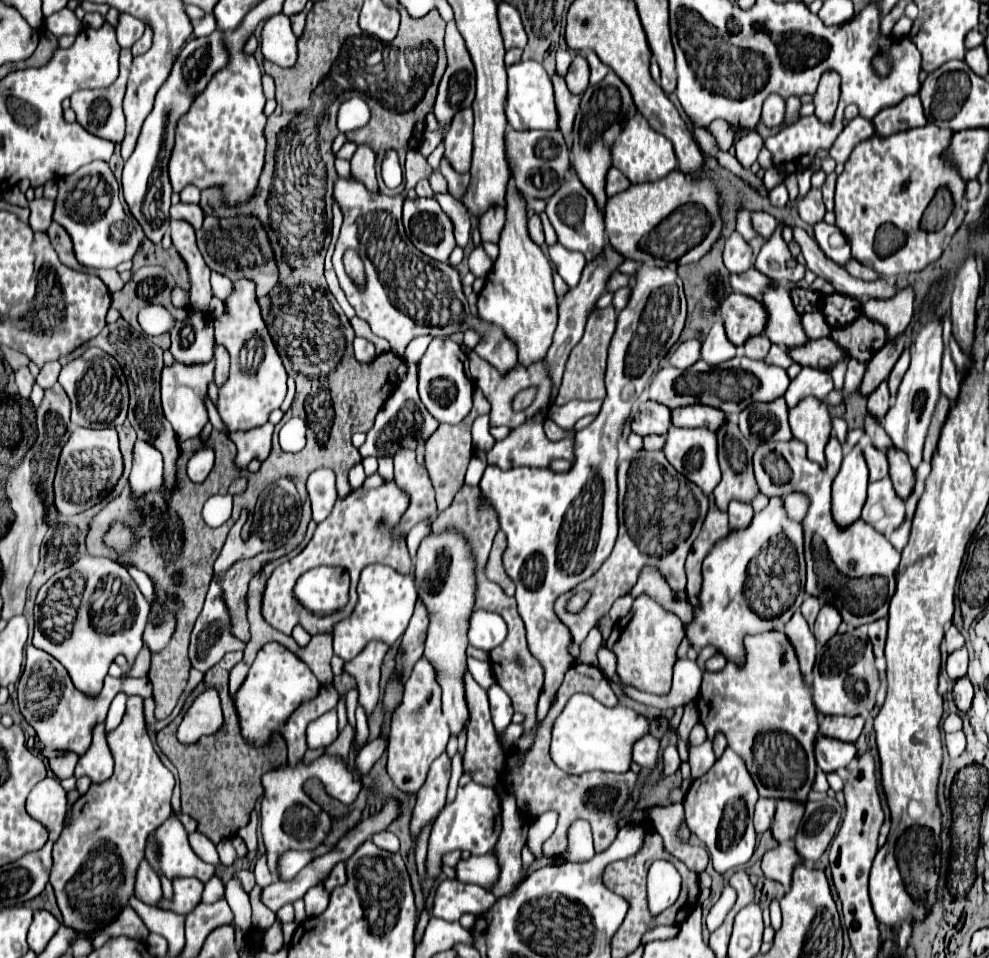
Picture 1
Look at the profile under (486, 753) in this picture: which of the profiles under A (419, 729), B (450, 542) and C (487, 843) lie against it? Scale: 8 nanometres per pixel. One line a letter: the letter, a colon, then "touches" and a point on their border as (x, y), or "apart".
A: apart
B: touches (464, 693)
C: touches (482, 784)

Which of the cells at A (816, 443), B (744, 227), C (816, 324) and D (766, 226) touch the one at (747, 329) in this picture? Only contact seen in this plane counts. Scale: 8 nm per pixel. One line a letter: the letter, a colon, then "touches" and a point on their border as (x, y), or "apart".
A: apart
B: apart
C: apart
D: apart

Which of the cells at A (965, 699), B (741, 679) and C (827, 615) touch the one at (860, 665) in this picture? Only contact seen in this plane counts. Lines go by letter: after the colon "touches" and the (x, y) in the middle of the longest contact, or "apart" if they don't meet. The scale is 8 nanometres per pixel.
A: apart
B: touches (812, 699)
C: touches (829, 639)

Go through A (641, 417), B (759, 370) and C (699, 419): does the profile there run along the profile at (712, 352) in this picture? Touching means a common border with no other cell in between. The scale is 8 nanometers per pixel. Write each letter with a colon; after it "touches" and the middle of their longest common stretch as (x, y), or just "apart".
A: apart
B: touches (712, 364)
C: apart

